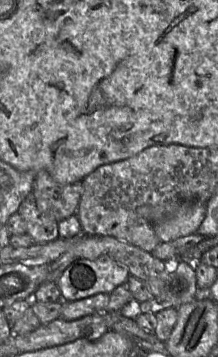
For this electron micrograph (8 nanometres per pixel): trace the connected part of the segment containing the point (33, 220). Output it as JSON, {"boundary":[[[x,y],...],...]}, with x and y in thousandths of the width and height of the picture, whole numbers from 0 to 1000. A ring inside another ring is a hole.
{"boundary":[[[147,543],[96,566],[78,594],[110,613],[124,655],[161,681],[220,681],[271,667],[266,622],[174,585]]]}

